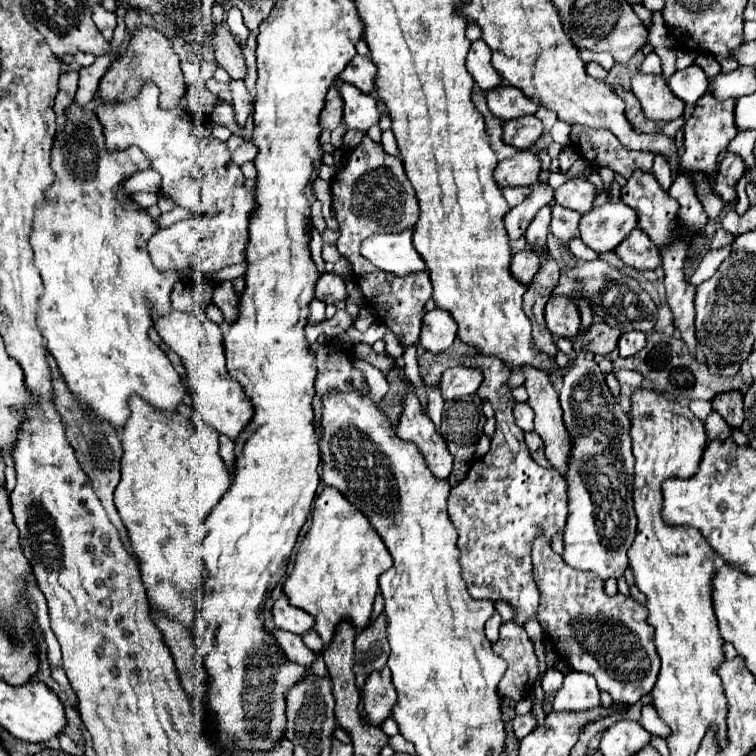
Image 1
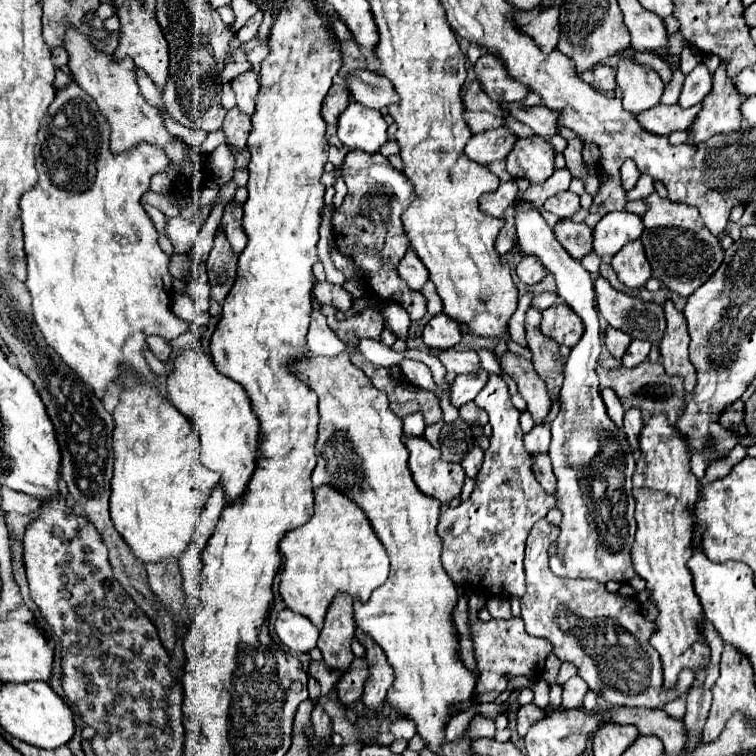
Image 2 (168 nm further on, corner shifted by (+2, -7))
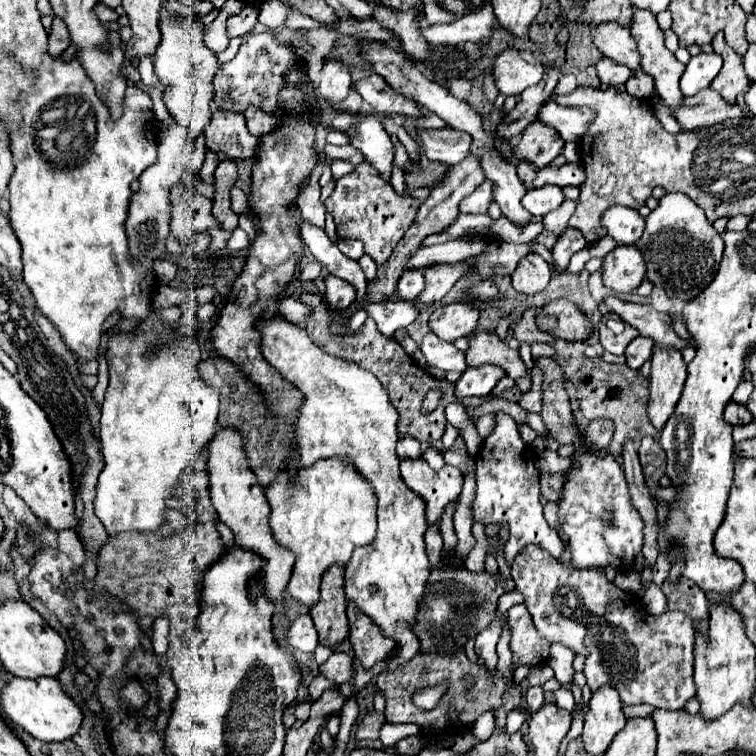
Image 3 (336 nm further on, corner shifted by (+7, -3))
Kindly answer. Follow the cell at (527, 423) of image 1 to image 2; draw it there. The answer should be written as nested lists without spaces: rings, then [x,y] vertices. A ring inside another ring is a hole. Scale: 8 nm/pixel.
[[[535,424],[529,434],[525,434],[525,448],[529,452],[547,452],[551,442],[549,424]]]

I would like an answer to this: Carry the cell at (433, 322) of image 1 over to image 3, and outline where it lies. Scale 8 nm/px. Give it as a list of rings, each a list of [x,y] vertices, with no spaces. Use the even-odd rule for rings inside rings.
[[[460,300],[446,306],[438,306],[430,316],[430,328],[438,338],[454,342],[460,336],[470,336],[476,330],[478,320],[480,308]]]

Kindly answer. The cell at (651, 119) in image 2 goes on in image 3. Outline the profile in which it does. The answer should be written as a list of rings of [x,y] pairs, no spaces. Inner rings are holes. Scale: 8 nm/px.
[[[706,88],[690,98],[684,98],[680,108],[674,108],[672,114],[684,130],[708,128],[712,124],[724,122],[728,118],[748,118],[750,112],[740,110],[738,104],[728,104],[716,90]]]

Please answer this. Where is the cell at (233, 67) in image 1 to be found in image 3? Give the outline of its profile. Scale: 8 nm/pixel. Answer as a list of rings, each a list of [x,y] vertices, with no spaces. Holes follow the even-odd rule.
[[[252,108],[252,112],[244,112],[246,118],[246,128],[250,134],[262,138],[270,132],[274,132],[276,128],[280,128],[278,120],[274,116],[264,116],[264,112],[256,112],[256,108]]]

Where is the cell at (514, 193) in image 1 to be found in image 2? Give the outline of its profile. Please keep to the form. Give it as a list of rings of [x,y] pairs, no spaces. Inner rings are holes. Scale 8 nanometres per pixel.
[[[515,180],[503,182],[499,184],[497,192],[493,192],[493,196],[485,196],[485,200],[481,200],[481,208],[483,212],[489,212],[491,216],[503,216],[503,212],[517,200],[519,196],[519,188]]]

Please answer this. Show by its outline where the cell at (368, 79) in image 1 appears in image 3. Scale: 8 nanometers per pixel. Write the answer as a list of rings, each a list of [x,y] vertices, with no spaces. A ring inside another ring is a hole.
[[[378,74],[358,80],[354,84],[354,90],[364,98],[364,102],[368,102],[380,114],[400,114],[400,116],[412,116],[412,118],[422,116],[414,100],[408,100],[406,96],[392,92],[392,88]]]

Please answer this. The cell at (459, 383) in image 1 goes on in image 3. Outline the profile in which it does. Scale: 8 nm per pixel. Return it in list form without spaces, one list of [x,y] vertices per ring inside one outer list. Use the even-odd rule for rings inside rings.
[[[480,366],[480,368],[466,368],[466,372],[456,382],[456,396],[488,396],[500,378],[504,378],[504,370],[496,366]]]

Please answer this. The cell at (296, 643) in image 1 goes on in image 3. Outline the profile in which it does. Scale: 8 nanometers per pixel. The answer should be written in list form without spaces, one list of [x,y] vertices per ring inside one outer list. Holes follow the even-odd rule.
[[[334,652],[322,666],[320,672],[336,684],[346,684],[352,678],[352,658],[348,652]]]

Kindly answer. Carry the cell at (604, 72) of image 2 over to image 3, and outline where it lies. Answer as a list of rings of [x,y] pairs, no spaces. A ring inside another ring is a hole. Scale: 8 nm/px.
[[[602,58],[598,64],[596,64],[596,70],[598,70],[598,78],[602,80],[604,86],[620,86],[620,84],[626,84],[628,78],[634,76],[634,72],[610,58]]]

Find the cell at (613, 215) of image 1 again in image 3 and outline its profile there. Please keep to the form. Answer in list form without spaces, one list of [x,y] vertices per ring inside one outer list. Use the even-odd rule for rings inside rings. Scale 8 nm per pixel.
[[[612,206],[608,212],[604,212],[602,220],[604,228],[608,230],[608,236],[612,236],[618,244],[634,244],[644,232],[644,218],[638,210],[624,208],[624,206]]]

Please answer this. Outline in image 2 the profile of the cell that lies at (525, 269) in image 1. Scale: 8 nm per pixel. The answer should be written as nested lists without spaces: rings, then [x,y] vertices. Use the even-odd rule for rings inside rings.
[[[525,256],[519,264],[517,264],[517,276],[525,282],[525,284],[537,284],[543,276],[545,276],[545,268],[541,266],[539,260],[533,260],[533,256]]]

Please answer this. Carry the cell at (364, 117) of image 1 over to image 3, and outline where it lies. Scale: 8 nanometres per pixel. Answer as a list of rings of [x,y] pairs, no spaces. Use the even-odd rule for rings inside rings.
[[[368,114],[358,128],[352,128],[352,132],[344,134],[350,136],[350,144],[364,154],[364,160],[378,170],[380,178],[388,182],[394,168],[394,144],[382,122]]]

